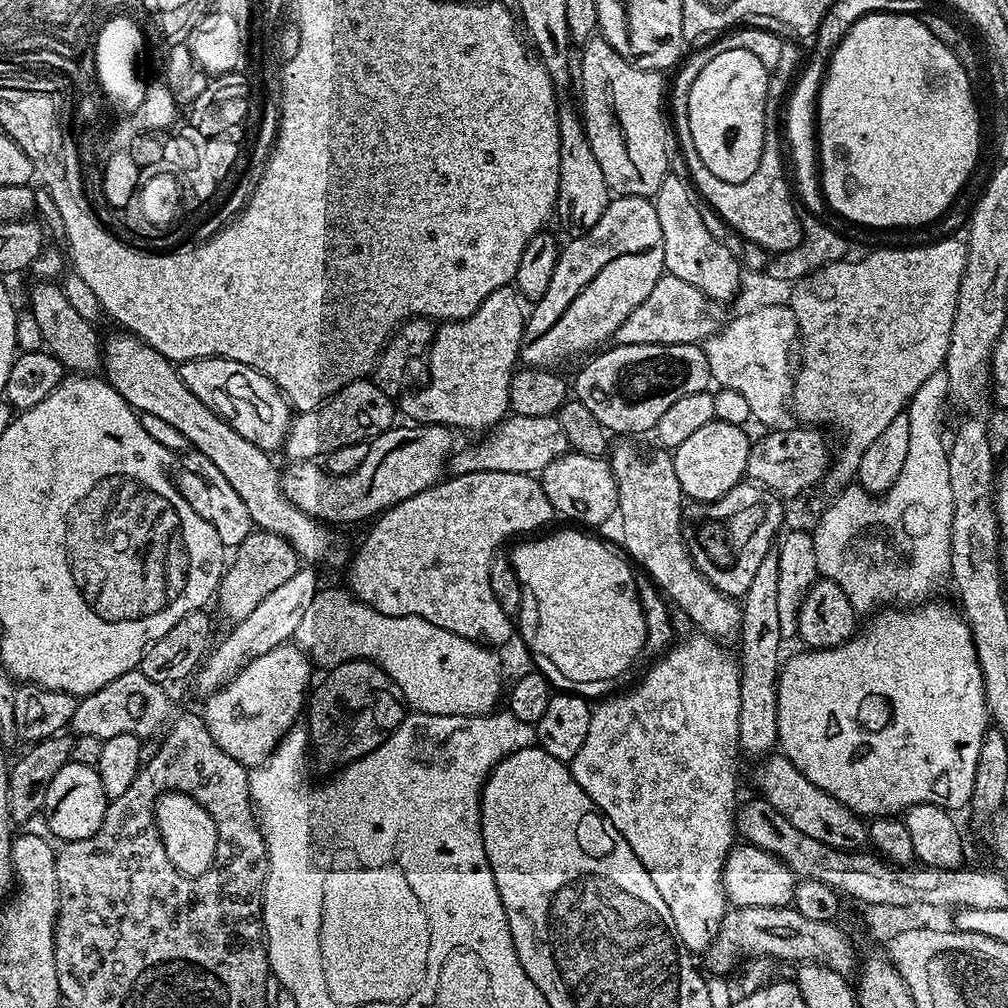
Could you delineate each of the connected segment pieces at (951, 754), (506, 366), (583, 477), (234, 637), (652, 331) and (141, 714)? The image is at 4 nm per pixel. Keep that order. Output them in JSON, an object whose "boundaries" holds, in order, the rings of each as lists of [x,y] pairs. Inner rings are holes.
{"boundaries":[[[[924,602],[911,610],[879,613],[880,620],[872,624],[862,634],[852,637],[846,644],[839,644],[831,650],[804,650],[800,660],[792,660],[783,665],[782,675],[776,682],[778,694],[778,744],[782,755],[814,786],[824,788],[826,794],[838,798],[838,802],[847,804],[848,809],[857,814],[904,814],[914,804],[952,804],[969,803],[974,790],[974,770],[976,755],[982,750],[982,738],[986,731],[986,701],[984,699],[984,675],[980,663],[976,661],[976,647],[968,631],[968,622],[955,607],[948,604]]],[[[515,287],[499,288],[474,314],[441,323],[426,353],[428,385],[413,396],[399,397],[399,415],[409,416],[416,426],[443,424],[453,429],[469,428],[475,434],[487,433],[505,419],[510,412],[508,395],[526,323],[526,308],[520,303],[522,297]]],[[[569,450],[554,458],[554,462],[539,473],[538,479],[544,487],[546,498],[550,498],[553,513],[560,515],[561,512],[568,519],[565,521],[588,526],[584,524],[604,524],[611,516],[613,519],[617,515],[618,486],[607,459]]],[[[304,564],[299,567],[297,573],[288,579],[283,586],[277,586],[247,618],[235,621],[232,628],[224,636],[224,641],[217,643],[215,647],[204,656],[202,663],[194,673],[196,688],[201,692],[201,697],[207,698],[213,692],[222,687],[225,680],[233,672],[244,667],[252,657],[264,654],[266,650],[272,650],[274,646],[289,643],[295,637],[298,625],[302,622],[303,615],[307,608],[314,602],[314,598],[320,591],[318,585],[317,567],[315,565]]],[[[663,275],[650,294],[618,326],[614,337],[622,346],[654,346],[655,344],[700,344],[720,331],[726,323],[725,305],[712,300],[698,286],[682,282],[682,278]]],[[[139,670],[122,674],[122,678],[114,678],[114,682],[106,682],[102,690],[83,697],[74,710],[70,728],[76,736],[93,736],[106,741],[114,738],[114,734],[134,734],[141,738],[152,738],[164,724],[168,716],[168,696],[163,687]]]]}

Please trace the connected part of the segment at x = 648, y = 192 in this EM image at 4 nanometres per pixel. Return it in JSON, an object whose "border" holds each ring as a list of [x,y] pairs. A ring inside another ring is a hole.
{"border":[[[602,38],[589,40],[581,52],[584,53],[578,56],[578,84],[580,80],[584,132],[588,135],[590,150],[594,150],[594,158],[598,158],[598,166],[602,166],[602,175],[609,189],[621,196],[655,197],[658,186],[662,186],[664,179],[670,175],[666,158],[670,124],[666,119],[666,108],[664,112],[664,80],[660,77],[663,75],[656,70],[634,67]]]}

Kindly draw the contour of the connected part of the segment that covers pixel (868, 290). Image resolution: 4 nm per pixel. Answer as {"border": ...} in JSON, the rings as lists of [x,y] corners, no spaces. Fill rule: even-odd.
{"border":[[[949,238],[946,240],[937,240],[931,244],[921,244],[919,246],[895,246],[896,248],[880,248],[877,252],[872,252],[869,256],[864,256],[861,260],[852,260],[845,258],[828,264],[825,268],[820,268],[805,276],[803,280],[795,281],[792,289],[792,298],[790,306],[796,315],[796,330],[798,333],[798,367],[794,372],[794,399],[791,401],[790,408],[794,413],[796,411],[797,421],[803,422],[808,426],[824,426],[820,424],[829,424],[832,428],[840,431],[840,436],[844,439],[844,445],[840,449],[835,449],[831,457],[826,473],[826,484],[832,487],[832,490],[839,490],[848,487],[856,480],[856,471],[858,462],[862,462],[862,454],[866,454],[870,442],[894,422],[894,418],[900,416],[906,408],[909,400],[938,370],[944,366],[946,350],[950,346],[950,330],[954,326],[954,310],[958,302],[958,286],[962,282],[962,274],[966,270],[966,254],[968,253],[967,243],[960,238]]]}

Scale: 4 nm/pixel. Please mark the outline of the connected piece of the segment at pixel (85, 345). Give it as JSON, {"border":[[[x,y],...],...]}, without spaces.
{"border":[[[40,282],[32,292],[32,307],[30,313],[34,321],[38,322],[38,327],[42,332],[42,338],[47,351],[59,358],[65,369],[72,374],[92,374],[101,367],[102,364],[102,336],[96,333],[96,328],[72,305],[72,300],[56,285],[56,282]]]}

